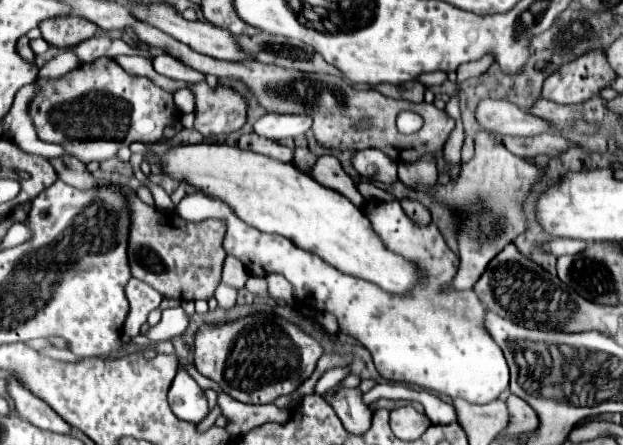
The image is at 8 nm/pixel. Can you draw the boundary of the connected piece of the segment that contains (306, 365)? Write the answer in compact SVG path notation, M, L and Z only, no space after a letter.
M253 311L227 323L205 323L195 333L195 367L241 403L273 403L311 377L323 347L299 325L273 311Z

